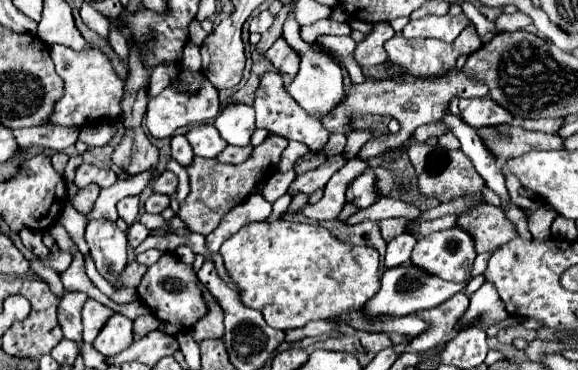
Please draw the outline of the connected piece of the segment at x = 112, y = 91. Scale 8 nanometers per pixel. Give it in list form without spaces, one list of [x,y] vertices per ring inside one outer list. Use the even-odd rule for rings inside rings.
[[[50,46],[52,62],[56,64],[58,76],[64,80],[64,96],[60,102],[56,102],[48,122],[58,126],[90,126],[90,122],[96,120],[116,120],[120,118],[120,100],[124,94],[124,82],[116,76],[108,56],[104,56],[100,50],[88,46],[84,52],[74,52],[66,46]]]

